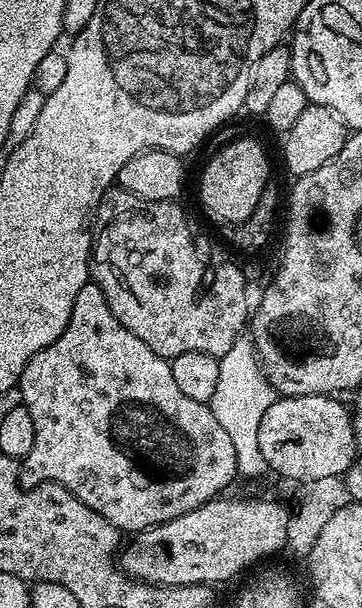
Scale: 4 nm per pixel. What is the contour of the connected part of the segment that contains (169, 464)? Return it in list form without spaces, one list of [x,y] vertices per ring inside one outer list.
[[[87,282],[81,293],[77,293],[77,301],[73,301],[73,313],[69,313],[69,325],[65,325],[65,333],[61,333],[61,337],[57,337],[53,345],[41,349],[41,353],[32,357],[29,365],[25,365],[17,386],[23,398],[21,406],[29,409],[29,417],[33,417],[33,449],[29,449],[25,460],[32,480],[56,483],[69,489],[69,493],[73,493],[77,501],[101,513],[101,517],[119,528],[120,532],[138,533],[168,523],[170,519],[181,517],[197,509],[202,503],[222,496],[226,492],[223,490],[237,479],[237,453],[233,453],[232,441],[225,429],[221,429],[217,417],[213,417],[210,406],[201,401],[193,401],[193,397],[185,397],[185,393],[181,393],[177,381],[173,381],[170,362],[153,353],[153,349],[149,349],[149,345],[141,341],[141,337],[133,337],[133,333],[129,333],[129,329],[125,329],[125,325],[121,325],[121,321],[113,317],[105,301],[105,293],[101,293],[101,289],[93,282]]]

